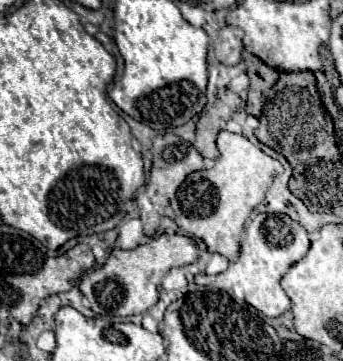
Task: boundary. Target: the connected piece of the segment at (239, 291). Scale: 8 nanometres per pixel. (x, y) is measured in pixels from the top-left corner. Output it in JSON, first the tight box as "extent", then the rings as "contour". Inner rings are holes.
{"extent":[208,213,310,317],"contour":[[[260,213],[246,227],[240,257],[224,273],[208,277],[208,285],[226,291],[234,301],[256,307],[266,317],[280,317],[290,309],[290,299],[280,287],[284,273],[308,253],[310,241],[306,229],[280,213]]]}

